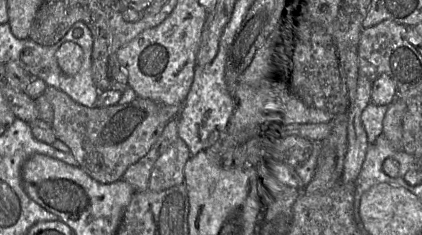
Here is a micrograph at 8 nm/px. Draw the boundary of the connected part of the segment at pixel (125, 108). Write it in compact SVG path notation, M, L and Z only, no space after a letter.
M47 86L43 94L52 106L52 128L57 139L69 147L78 166L100 183L122 179L127 168L147 154L167 123L182 110L182 105L165 105L146 98L108 107L86 107L52 86Z

